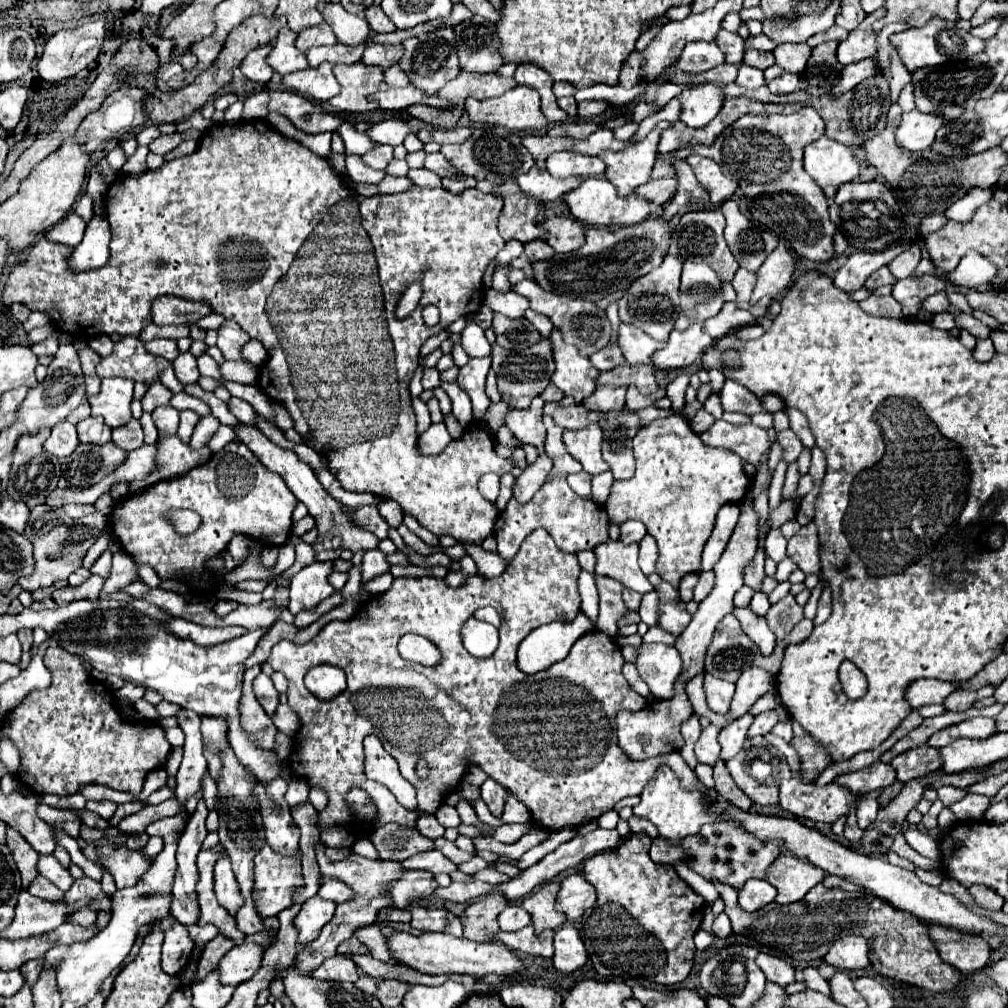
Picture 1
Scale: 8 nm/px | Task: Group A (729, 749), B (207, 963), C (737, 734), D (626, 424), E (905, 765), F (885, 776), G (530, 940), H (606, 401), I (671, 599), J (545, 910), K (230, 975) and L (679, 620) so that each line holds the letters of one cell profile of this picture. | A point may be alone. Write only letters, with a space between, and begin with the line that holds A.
A C
B
D
E
F
G
H
I L
J
K

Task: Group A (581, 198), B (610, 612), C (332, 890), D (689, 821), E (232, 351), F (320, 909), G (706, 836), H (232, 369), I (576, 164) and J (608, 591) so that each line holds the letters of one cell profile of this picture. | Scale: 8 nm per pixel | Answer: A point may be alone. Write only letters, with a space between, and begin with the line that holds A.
A
B J
C
D
E
F
G
H
I

